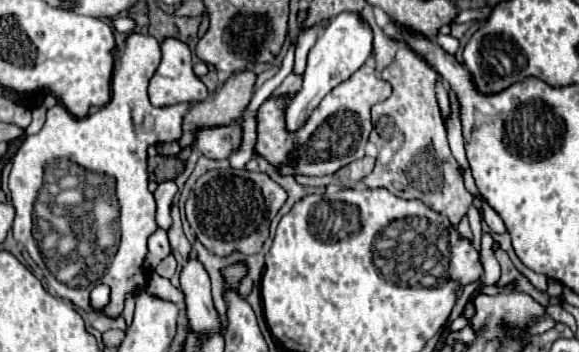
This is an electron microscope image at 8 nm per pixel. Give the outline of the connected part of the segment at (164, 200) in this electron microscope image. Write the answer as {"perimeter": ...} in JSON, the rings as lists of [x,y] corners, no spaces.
{"perimeter":[[[165,180],[159,184],[159,188],[155,190],[155,202],[157,202],[157,224],[163,228],[163,230],[169,230],[171,226],[171,216],[169,216],[169,206],[171,206],[171,200],[177,192],[177,184],[173,180]]]}

